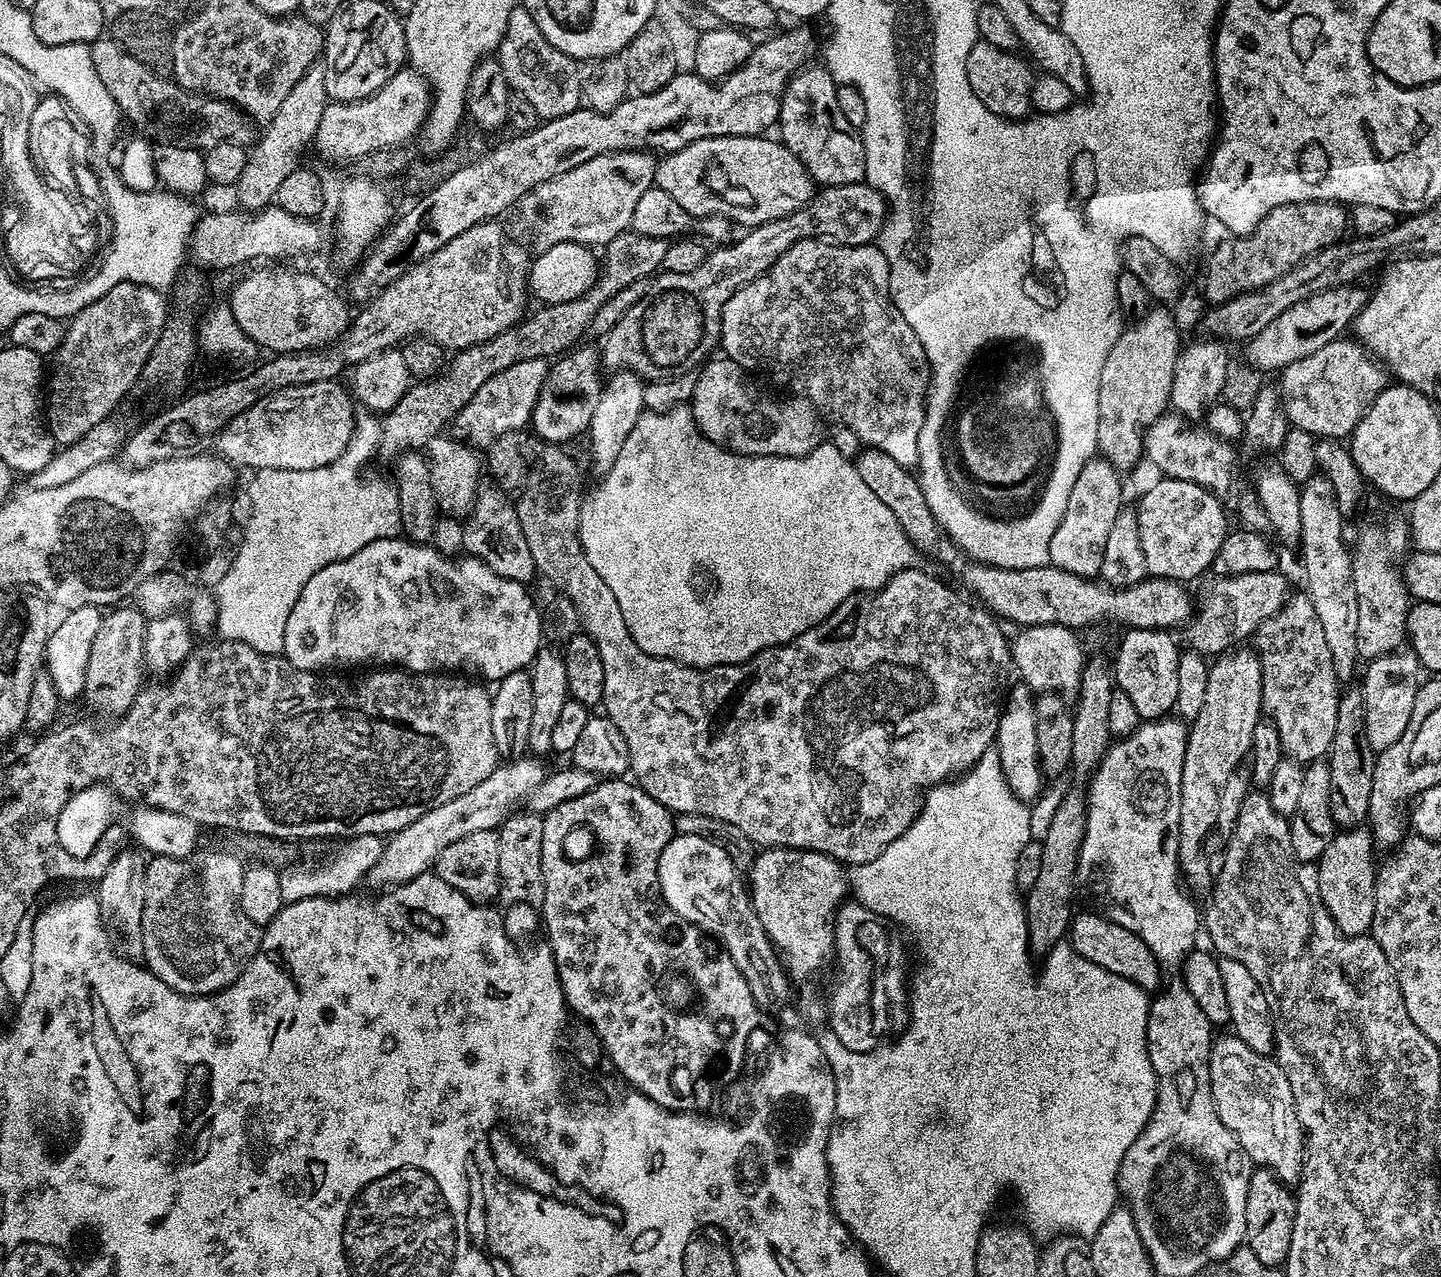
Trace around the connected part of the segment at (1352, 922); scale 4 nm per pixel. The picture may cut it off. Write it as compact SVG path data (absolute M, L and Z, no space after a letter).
M1364 826L1349 828L1337 831L1316 864L1322 902L1330 918L1334 918L1338 930L1347 936L1363 936L1372 931L1378 871L1378 860L1372 857L1372 852L1374 845L1371 831Z

